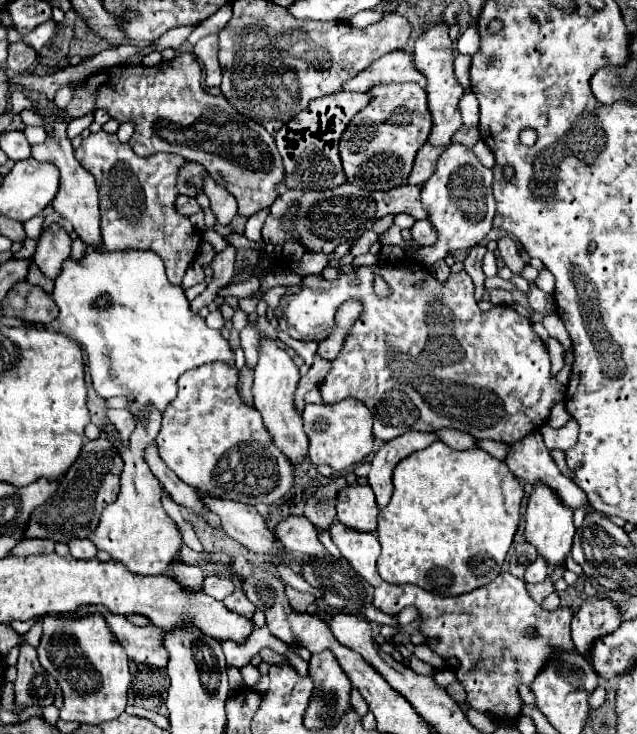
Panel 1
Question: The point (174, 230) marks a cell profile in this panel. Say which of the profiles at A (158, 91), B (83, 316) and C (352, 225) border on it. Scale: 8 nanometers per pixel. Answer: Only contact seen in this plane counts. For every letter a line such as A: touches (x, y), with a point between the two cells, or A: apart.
A: touches (156, 153)
B: touches (147, 250)
C: apart

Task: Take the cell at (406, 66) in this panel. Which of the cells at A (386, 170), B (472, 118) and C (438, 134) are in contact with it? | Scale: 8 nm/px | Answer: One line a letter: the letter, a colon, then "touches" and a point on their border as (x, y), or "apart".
A: touches (399, 82)
B: apart
C: touches (420, 73)

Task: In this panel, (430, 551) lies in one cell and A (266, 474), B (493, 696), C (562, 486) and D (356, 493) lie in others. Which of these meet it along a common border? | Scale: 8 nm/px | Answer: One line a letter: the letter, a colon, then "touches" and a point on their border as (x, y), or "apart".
A: apart
B: touches (420, 586)
C: touches (512, 472)
D: touches (377, 520)

